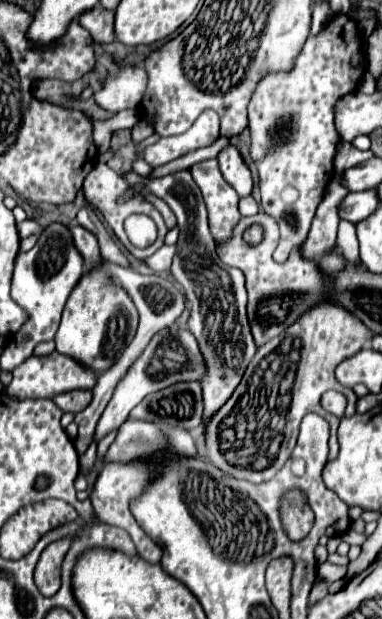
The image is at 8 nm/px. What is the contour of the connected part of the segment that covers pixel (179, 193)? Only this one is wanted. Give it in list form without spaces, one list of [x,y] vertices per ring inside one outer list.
[[[134,171],[124,173],[124,179],[130,185],[142,185],[148,193],[164,199],[168,207],[174,211],[180,227],[178,249],[172,261],[172,275],[186,291],[186,303],[190,305],[190,317],[186,321],[186,329],[196,337],[198,347],[202,349],[202,357],[206,359],[206,373],[202,377],[202,395],[204,395],[204,417],[200,423],[200,431],[204,433],[206,423],[218,409],[228,401],[230,393],[238,387],[246,365],[252,361],[256,353],[256,345],[250,333],[250,325],[246,319],[246,287],[244,273],[236,267],[224,265],[214,251],[214,237],[208,229],[206,207],[202,193],[188,171],[172,173],[160,179],[142,177]]]

